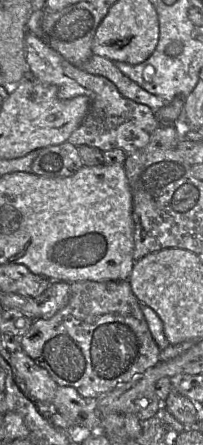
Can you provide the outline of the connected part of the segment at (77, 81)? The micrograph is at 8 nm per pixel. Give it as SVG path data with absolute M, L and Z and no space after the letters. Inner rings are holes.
M27 32L25 36L25 52L35 79L56 86L60 99L66 100L83 95L90 100L88 113L70 135L68 143L78 147L82 145L96 147L103 152L122 149L128 155L146 146L153 131L160 126L149 106L124 97L109 79L87 73L72 65L31 32Z

